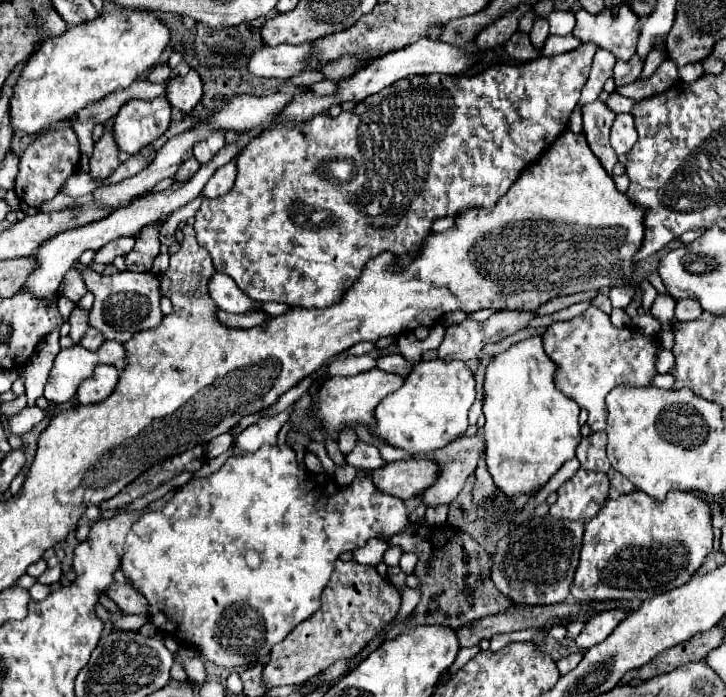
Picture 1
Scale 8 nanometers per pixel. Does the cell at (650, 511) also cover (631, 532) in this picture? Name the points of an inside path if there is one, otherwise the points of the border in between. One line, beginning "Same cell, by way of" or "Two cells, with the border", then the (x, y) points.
Same cell, by way of (645, 524)

